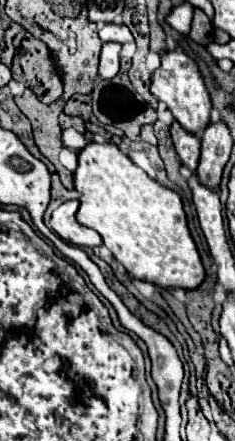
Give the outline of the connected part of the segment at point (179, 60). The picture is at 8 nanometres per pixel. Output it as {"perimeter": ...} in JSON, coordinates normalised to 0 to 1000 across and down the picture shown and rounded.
{"perimeter":[[[745,104],[736,113],[719,113],[685,127],[685,150],[643,172],[643,213],[668,227],[711,236],[711,245],[736,254],[745,272],[796,299],[855,304],[864,290],[881,290],[889,254],[898,254],[898,222],[889,222],[889,209],[881,209],[881,195],[864,186],[838,141],[821,132],[804,132],[770,104]]]}

